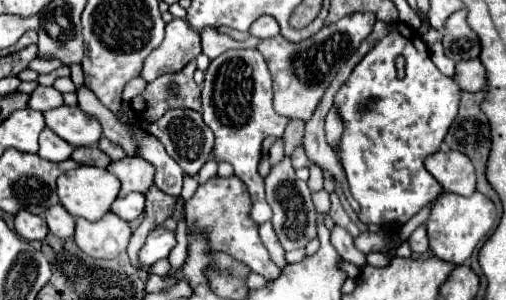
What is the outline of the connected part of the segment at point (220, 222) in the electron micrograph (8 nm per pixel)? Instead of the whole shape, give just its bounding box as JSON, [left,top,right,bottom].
[185,177,281,281]

